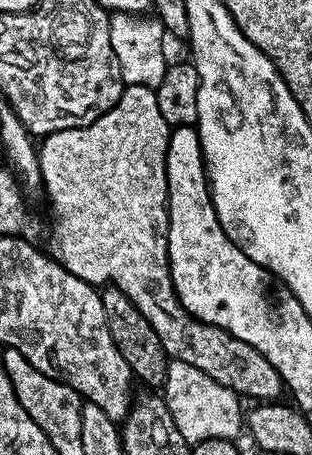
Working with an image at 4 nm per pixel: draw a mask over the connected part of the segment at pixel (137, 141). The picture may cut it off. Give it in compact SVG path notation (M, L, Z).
M128 85L122 90L119 101L111 109L107 109L107 113L103 113L93 122L88 123L85 127L72 127L71 129L63 129L56 131L50 135L44 136L40 140L38 155L39 169L42 170L42 183L44 193L49 194L49 207L53 210L53 251L58 263L65 270L69 271L75 277L79 277L83 281L94 285L108 285L110 287L118 287L123 293L127 293L127 297L131 297L131 301L135 301L135 309L139 309L139 313L143 313L143 317L147 317L147 321L151 321L151 329L155 329L155 333L159 333L159 341L163 341L163 349L169 355L170 360L178 359L179 361L187 361L187 365L195 365L195 369L199 369L203 373L207 373L207 377L211 377L211 381L219 381L219 385L229 387L236 391L238 396L244 397L246 400L257 399L253 401L277 401L282 398L283 384L281 375L275 369L275 365L271 365L271 361L267 361L267 357L263 357L263 353L259 353L251 345L247 345L247 341L239 341L239 337L235 337L231 333L227 333L223 329L219 329L210 323L204 323L202 319L197 319L188 311L183 309L183 305L178 301L177 295L174 293L173 282L171 281L171 273L169 272L169 261L165 258L165 180L162 175L162 159L165 151L165 127L167 121L163 121L163 113L159 113L159 101L157 100L157 92L152 87L144 87L143 85Z

